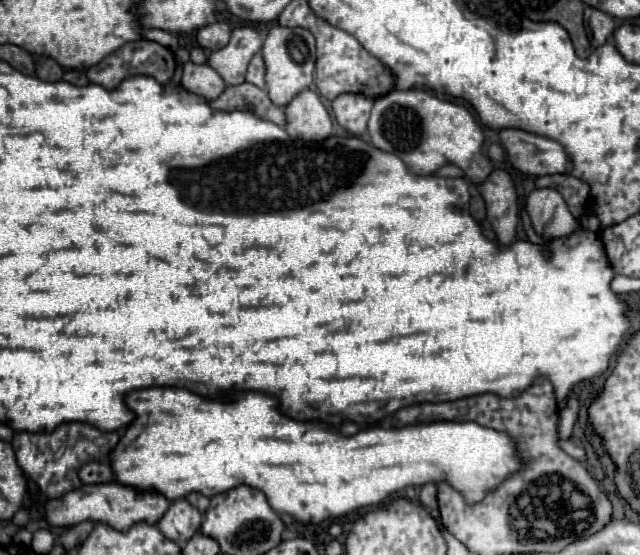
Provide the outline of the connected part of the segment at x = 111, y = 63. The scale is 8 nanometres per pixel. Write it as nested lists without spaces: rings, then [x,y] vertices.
[[[135,40],[135,42],[129,42],[129,44],[121,46],[119,50],[109,54],[99,64],[91,66],[87,70],[87,78],[93,84],[99,84],[99,86],[103,86],[107,90],[115,90],[125,78],[129,78],[133,74],[145,74],[145,76],[155,78],[159,84],[167,84],[173,78],[173,72],[175,72],[175,58],[173,58],[173,52],[169,48],[165,48],[165,46],[157,44],[157,42]]]

